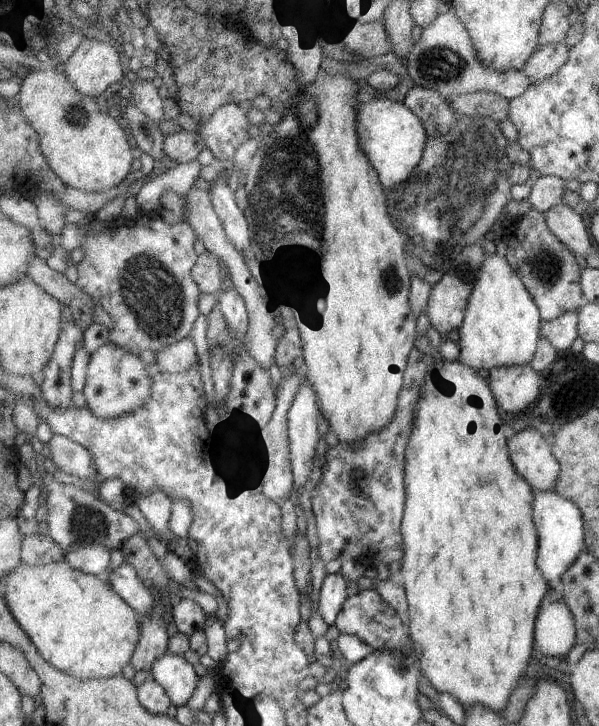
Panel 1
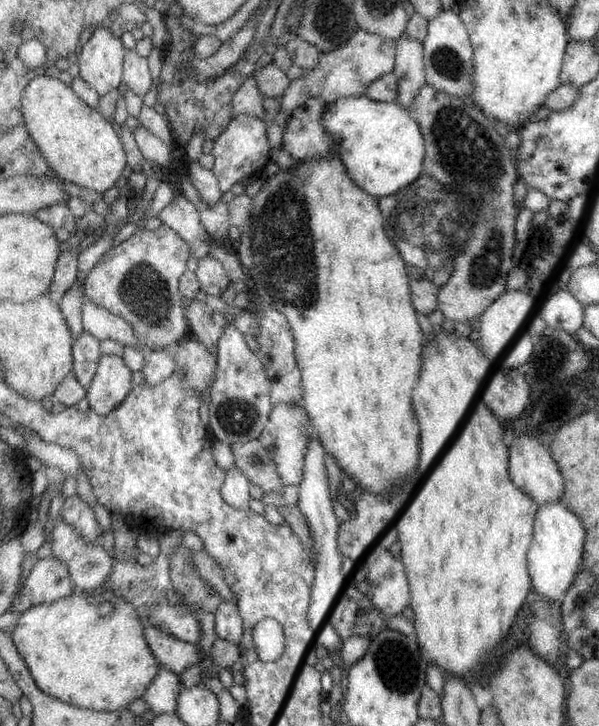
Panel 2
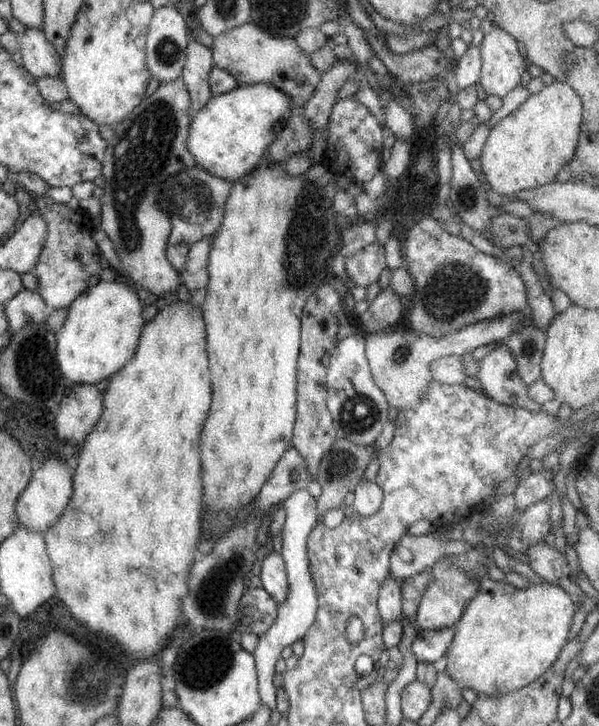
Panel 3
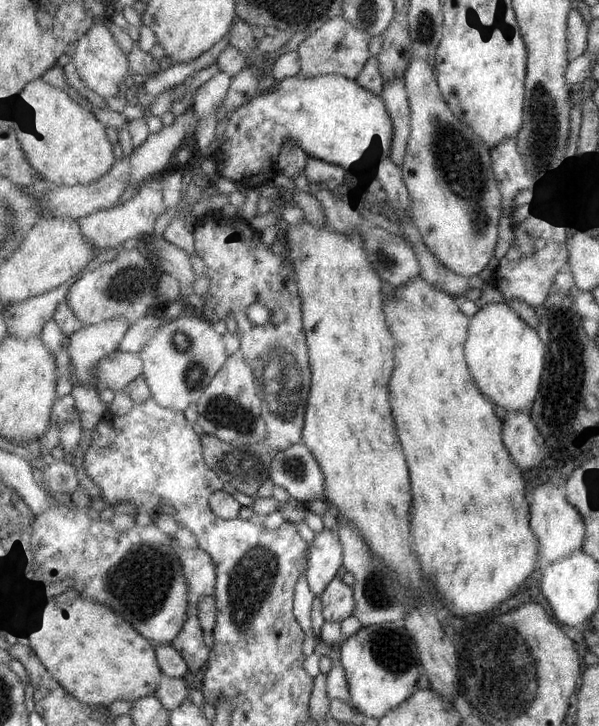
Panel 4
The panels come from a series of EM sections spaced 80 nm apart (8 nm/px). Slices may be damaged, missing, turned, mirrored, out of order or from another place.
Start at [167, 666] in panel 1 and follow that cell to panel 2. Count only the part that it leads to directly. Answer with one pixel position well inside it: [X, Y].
[200, 708]

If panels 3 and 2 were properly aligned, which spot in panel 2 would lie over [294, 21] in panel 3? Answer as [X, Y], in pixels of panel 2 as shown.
[314, 29]

